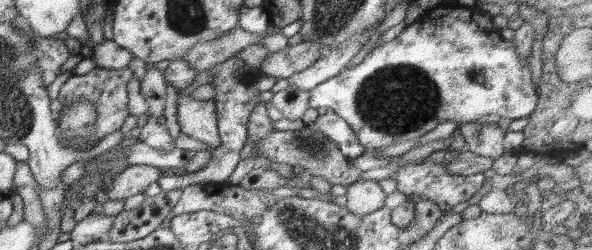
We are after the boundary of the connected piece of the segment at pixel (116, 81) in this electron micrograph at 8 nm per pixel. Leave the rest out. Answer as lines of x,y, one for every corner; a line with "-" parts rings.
102,67
95,69
92,74
73,77
63,88
60,99
65,104
71,104
72,100
86,99
96,105
96,113
98,113
96,130
88,138
88,146
84,146
84,142
78,138
78,140
70,140
71,148
74,148
74,145
78,147
78,143
80,143
80,150
84,150
84,147
93,148
104,136
120,129
130,115
130,111
128,111
128,83
132,78
134,78
134,73
129,67
120,69

